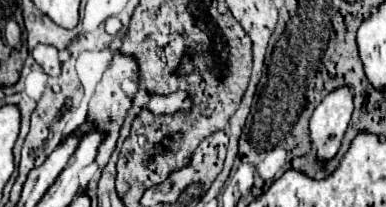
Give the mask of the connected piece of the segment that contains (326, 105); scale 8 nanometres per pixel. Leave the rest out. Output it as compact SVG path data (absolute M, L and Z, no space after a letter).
M342 85L340 89L328 93L322 99L322 103L314 109L314 115L310 119L310 137L314 147L318 149L320 159L328 161L338 153L352 111L354 101L348 85Z

